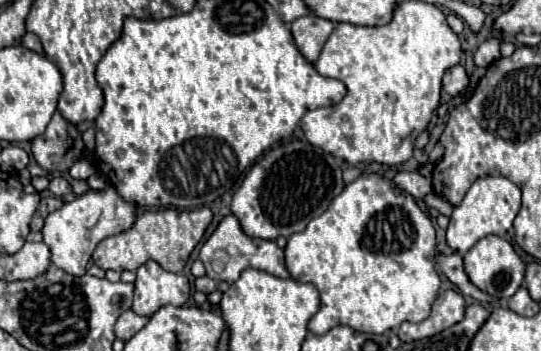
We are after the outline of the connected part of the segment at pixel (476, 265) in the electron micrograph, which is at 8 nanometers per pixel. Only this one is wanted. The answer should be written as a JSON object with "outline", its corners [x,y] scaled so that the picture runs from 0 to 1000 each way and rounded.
{"outline":[[[900,670],[893,675],[878,704],[871,704],[860,732],[860,778],[867,783],[871,806],[882,812],[889,829],[922,846],[922,852],[941,852],[967,806],[970,795],[970,749],[963,732],[952,721],[948,698],[919,670]]]}

